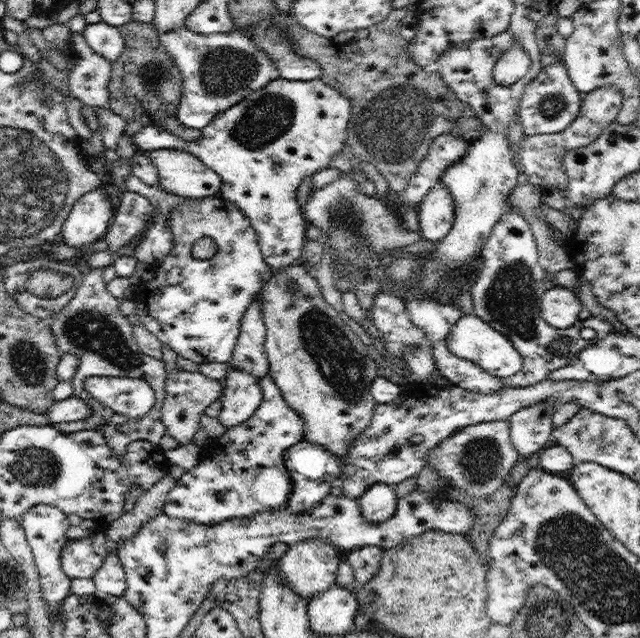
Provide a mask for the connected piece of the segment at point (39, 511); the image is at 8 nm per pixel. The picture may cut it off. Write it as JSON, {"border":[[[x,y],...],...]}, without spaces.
{"border":[[[50,504],[29,506],[22,516],[21,526],[33,552],[34,563],[36,563],[40,579],[42,599],[46,599],[46,603],[48,603],[50,618],[54,618],[57,612],[60,612],[62,601],[71,593],[72,579],[70,576],[66,576],[61,564],[62,547],[68,543],[67,530],[70,525],[71,521],[66,513]]]}

